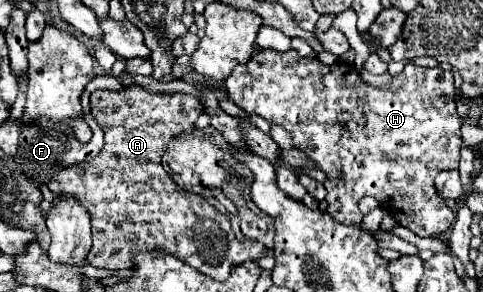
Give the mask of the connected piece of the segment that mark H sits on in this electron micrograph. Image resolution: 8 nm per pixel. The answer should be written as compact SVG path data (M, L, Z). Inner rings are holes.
M257 51L247 65L237 65L231 77L225 81L229 99L245 109L247 113L257 113L269 121L269 125L281 125L293 139L293 145L303 151L309 159L317 163L321 171L327 173L327 213L343 225L359 225L363 213L357 203L365 195L373 195L379 205L389 211L399 225L411 229L419 237L435 237L445 233L455 219L455 213L445 205L443 197L435 191L435 177L445 169L459 167L461 149L461 119L455 111L455 87L453 73L441 67L427 69L417 65L405 65L405 69L393 77L391 85L385 89L375 89L367 85L353 65L337 61L327 67L321 65L315 55L299 57L297 51ZM375 115L375 127L361 125L361 117Z

